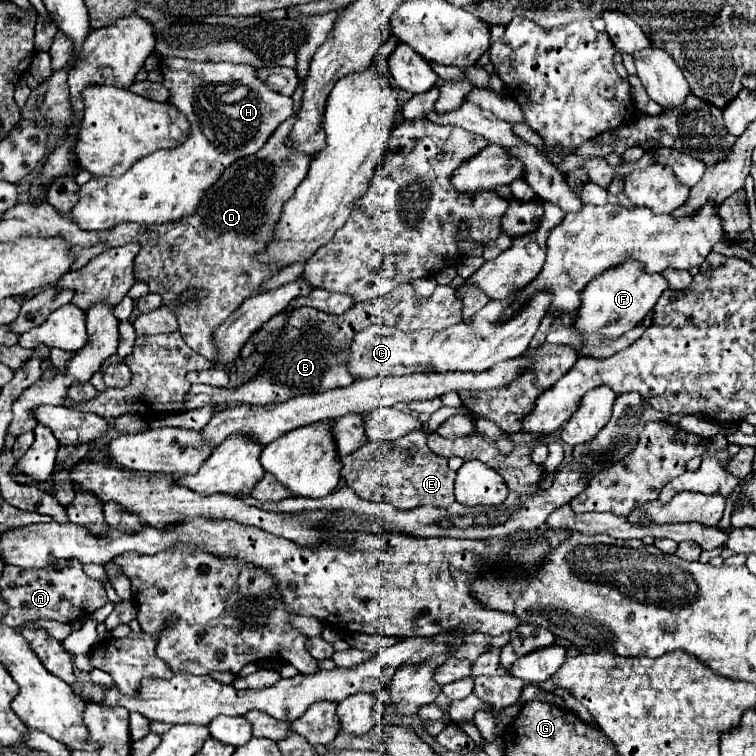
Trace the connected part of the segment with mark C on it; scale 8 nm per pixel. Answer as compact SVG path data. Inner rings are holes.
M515 291L505 301L489 301L471 323L459 323L441 331L419 329L419 331L399 331L387 325L371 325L359 331L353 337L347 367L355 379L369 377L387 377L387 375L413 375L413 373L447 373L447 371L487 371L495 363L515 359L523 355L533 339L541 319L545 317L551 295L537 293L533 299L521 307L521 313L513 315L509 321L499 321L501 311L505 311L513 303Z

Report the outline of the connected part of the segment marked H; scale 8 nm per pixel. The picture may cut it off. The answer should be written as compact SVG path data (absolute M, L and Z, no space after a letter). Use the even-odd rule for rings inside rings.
M161 59L159 63L163 73L163 85L169 89L169 103L175 105L191 123L191 135L187 141L175 149L155 151L141 161L137 161L125 175L121 177L93 177L89 183L81 187L79 203L73 207L73 221L85 231L101 231L119 223L135 221L141 225L157 225L157 223L173 223L181 217L189 217L189 213L197 211L201 197L211 189L211 185L221 177L221 173L233 165L233 161L255 155L271 133L293 115L293 99L281 93L271 91L249 65L233 65L233 63L215 63L215 61L187 61L187 59Z

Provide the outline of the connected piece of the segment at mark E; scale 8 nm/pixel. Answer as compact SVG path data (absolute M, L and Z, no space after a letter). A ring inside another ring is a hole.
M413 431L393 443L367 443L355 453L341 457L341 475L347 485L361 497L373 499L375 503L389 503L401 511L415 509L421 505L433 505L447 509L453 501L455 473L447 467L447 457L435 455L427 443L423 431Z

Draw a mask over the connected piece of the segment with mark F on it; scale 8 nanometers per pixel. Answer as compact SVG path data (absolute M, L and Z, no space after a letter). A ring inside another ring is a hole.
M625 261L615 269L607 269L585 287L585 293L581 293L581 305L573 317L573 327L579 333L601 333L609 339L617 339L633 329L655 307L667 287L669 283L661 273L649 275L639 261Z

